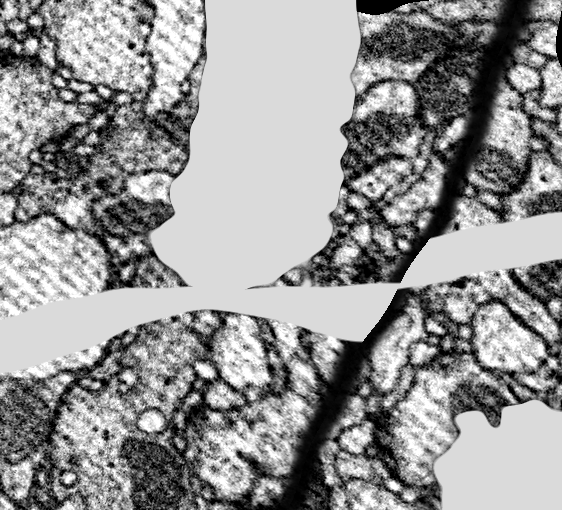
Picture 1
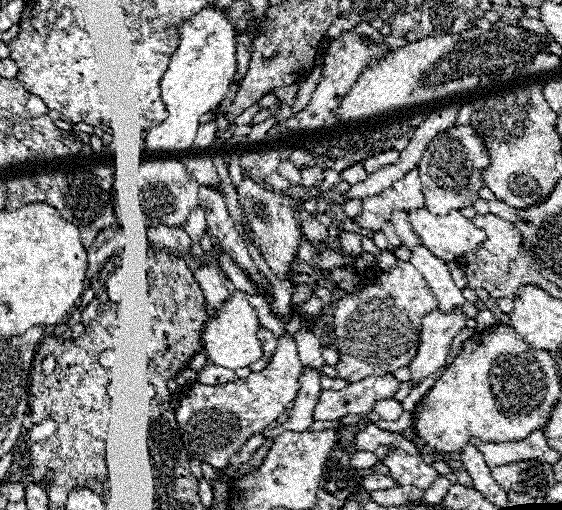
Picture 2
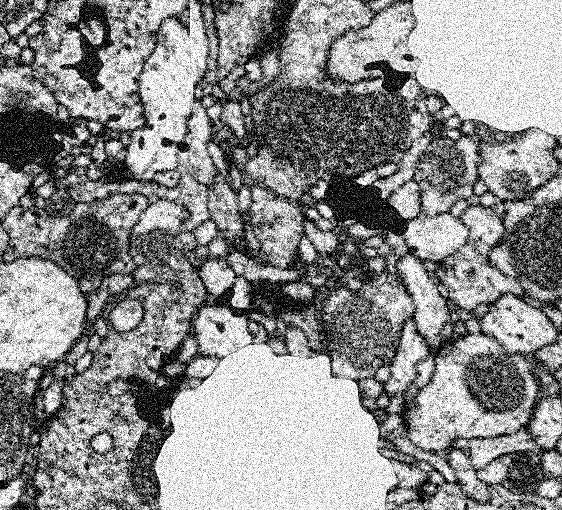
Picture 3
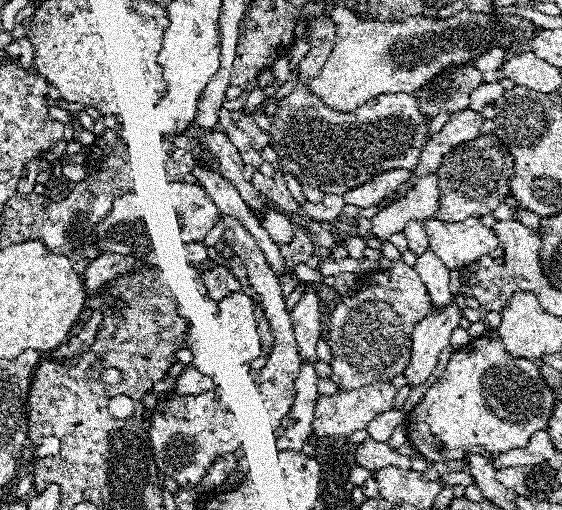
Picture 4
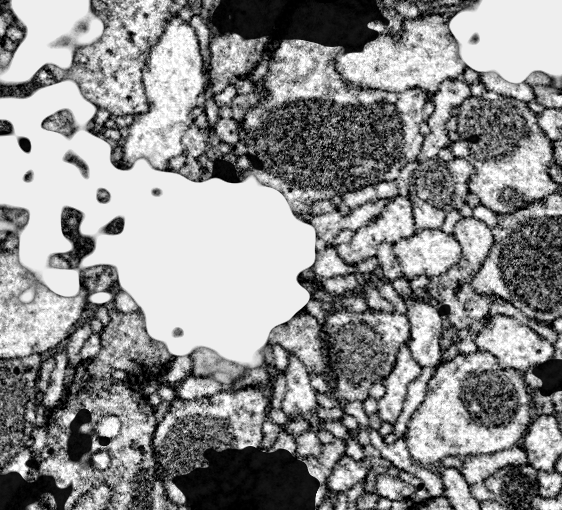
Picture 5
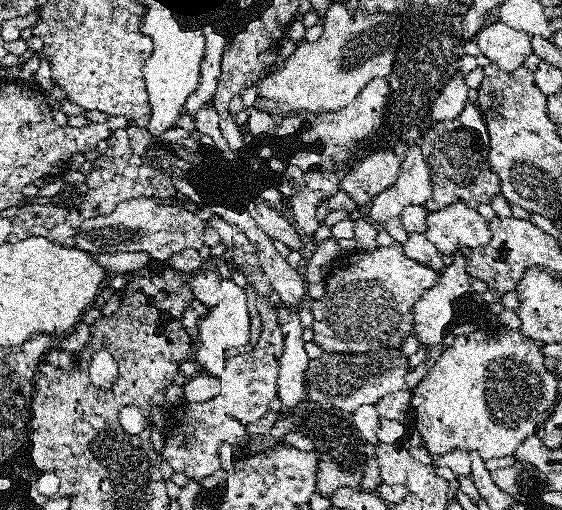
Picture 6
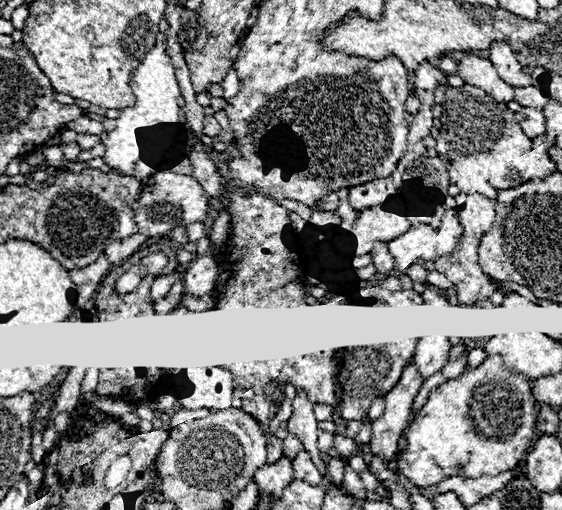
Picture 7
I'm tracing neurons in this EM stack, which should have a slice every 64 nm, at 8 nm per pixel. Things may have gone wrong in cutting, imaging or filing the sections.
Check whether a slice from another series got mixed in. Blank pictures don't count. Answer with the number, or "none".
none

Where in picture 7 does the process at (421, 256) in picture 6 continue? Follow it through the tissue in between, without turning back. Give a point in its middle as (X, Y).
(433, 353)

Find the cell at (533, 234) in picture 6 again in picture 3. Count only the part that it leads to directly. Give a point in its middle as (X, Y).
(471, 280)

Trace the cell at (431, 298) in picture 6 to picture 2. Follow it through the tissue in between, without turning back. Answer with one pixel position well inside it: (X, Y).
(440, 330)

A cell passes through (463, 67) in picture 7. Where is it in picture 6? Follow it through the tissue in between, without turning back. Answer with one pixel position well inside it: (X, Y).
(508, 48)

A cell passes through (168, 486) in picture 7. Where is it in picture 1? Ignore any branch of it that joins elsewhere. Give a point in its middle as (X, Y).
(222, 446)

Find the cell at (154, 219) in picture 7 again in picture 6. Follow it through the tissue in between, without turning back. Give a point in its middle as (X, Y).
(137, 225)

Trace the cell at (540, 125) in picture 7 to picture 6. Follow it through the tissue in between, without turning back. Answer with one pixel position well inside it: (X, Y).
(550, 80)

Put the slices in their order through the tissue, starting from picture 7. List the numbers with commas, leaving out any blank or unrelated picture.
7, 5, 3, 2, 4, 1, 6

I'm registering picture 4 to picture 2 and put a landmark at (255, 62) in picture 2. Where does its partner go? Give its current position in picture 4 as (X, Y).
(239, 40)

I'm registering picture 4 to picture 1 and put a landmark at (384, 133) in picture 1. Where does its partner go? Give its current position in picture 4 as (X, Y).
(379, 144)

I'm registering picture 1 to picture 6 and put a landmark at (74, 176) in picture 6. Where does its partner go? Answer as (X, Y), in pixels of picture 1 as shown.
(79, 145)

